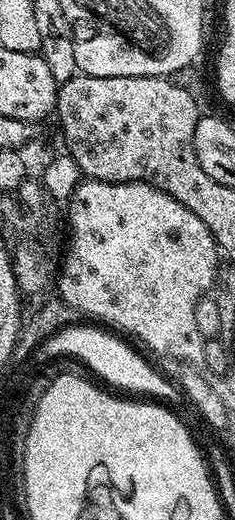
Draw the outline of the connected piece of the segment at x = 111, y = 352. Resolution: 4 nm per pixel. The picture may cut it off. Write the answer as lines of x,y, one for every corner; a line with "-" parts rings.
64,325
62,329
44,339
33,351
32,361
35,360
36,365
43,366
49,360
75,356
81,363
90,366
98,375
95,376
100,381
105,380
107,382
105,384
110,387
117,386
123,389
120,391
128,393
145,392
146,397
161,402
168,402
167,400
173,402
178,396
180,398
180,389
178,387
176,389
163,375
159,374
137,351
121,342
120,335
107,331
101,326
83,325

